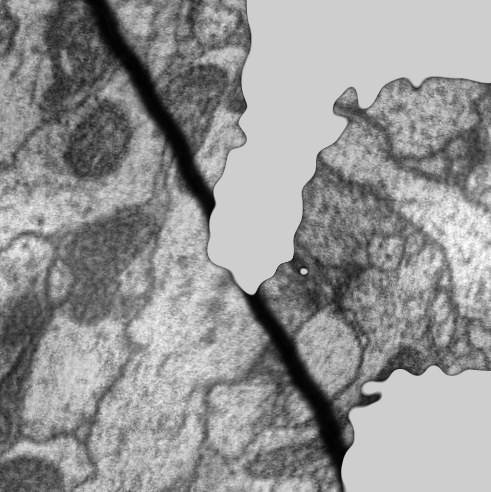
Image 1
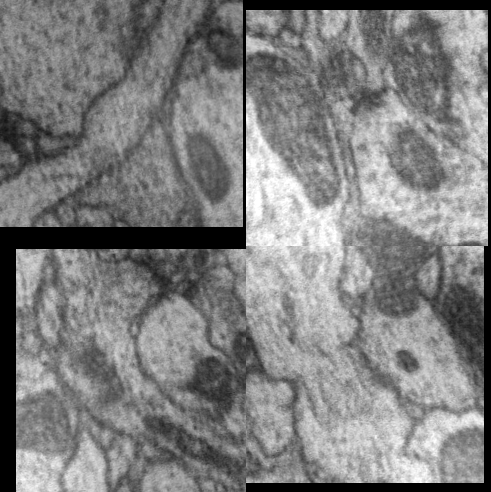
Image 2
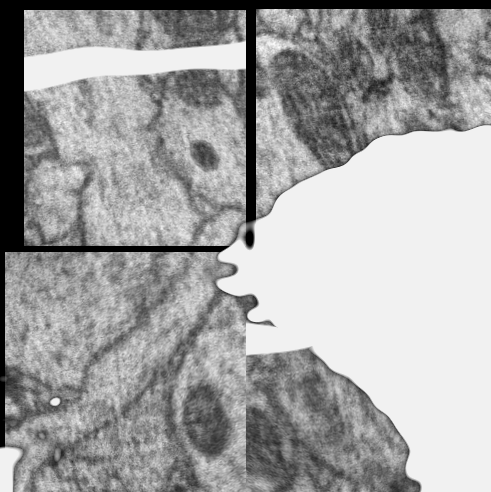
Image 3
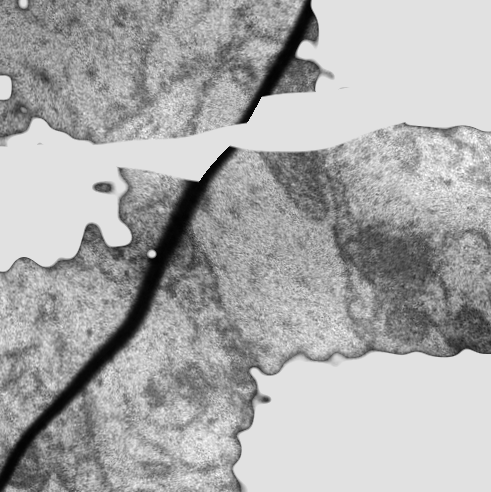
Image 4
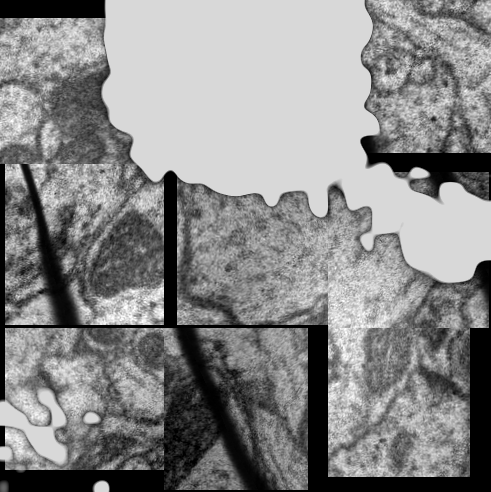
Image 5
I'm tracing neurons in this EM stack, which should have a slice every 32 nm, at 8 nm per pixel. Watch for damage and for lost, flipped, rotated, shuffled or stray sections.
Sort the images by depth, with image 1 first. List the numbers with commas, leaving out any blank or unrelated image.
1, 2, 3, 4, 5

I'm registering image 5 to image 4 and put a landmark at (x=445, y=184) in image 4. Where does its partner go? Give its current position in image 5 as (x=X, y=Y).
(x=43, y=28)

